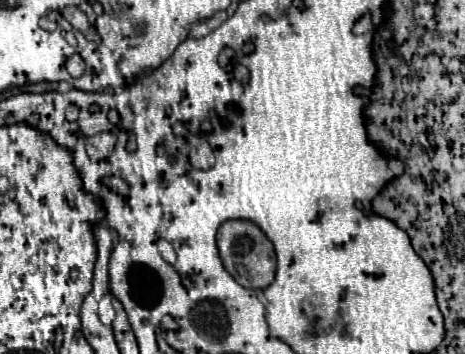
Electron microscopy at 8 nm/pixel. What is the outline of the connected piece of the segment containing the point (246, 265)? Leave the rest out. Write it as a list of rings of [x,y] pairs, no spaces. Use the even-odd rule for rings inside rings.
[[[228,220],[218,228],[216,244],[224,268],[234,276],[234,280],[248,290],[264,290],[274,282],[276,276],[276,254],[272,242],[264,232],[246,220]]]

